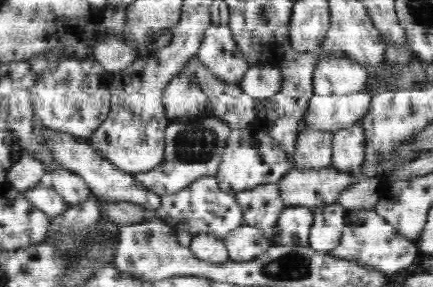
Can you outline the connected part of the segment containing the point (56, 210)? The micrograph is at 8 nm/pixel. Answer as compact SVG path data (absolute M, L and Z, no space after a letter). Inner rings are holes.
M45 173L33 189L27 190L25 198L33 206L49 215L49 218L62 216L62 213L70 207L61 194L52 188L51 173Z

